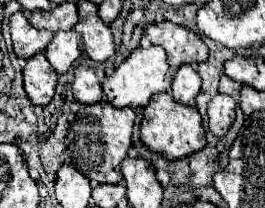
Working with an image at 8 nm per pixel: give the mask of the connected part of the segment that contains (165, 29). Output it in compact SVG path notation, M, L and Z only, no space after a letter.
M158 22L144 28L146 38L166 50L168 64L178 68L180 64L196 64L208 58L208 46L190 28L174 22Z

